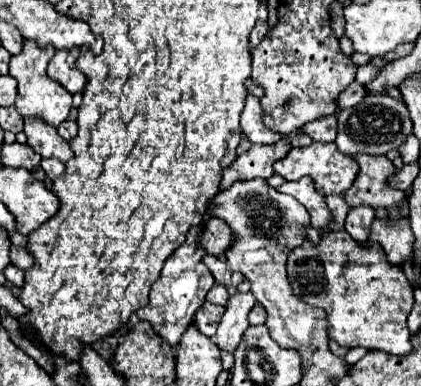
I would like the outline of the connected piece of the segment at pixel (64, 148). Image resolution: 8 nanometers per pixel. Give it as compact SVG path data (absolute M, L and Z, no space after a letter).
M25 117L23 131L27 135L27 145L41 157L55 157L61 163L67 163L71 159L73 153L69 143L63 137L59 137L53 125L47 125L39 117Z

